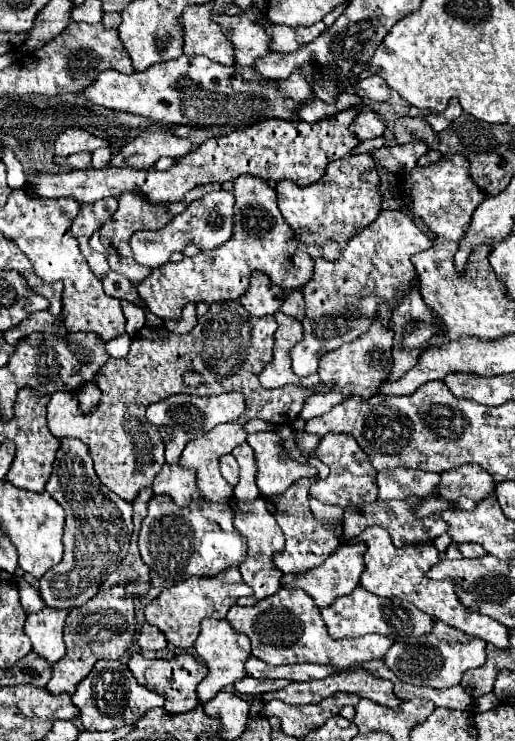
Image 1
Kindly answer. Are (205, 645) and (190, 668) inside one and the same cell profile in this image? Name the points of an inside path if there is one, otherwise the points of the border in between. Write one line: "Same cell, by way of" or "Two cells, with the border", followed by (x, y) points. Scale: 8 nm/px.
Two cells, with the border (192, 651), (205, 663), (209, 670), (208, 675), (198, 684), (196, 690), (199, 703)

